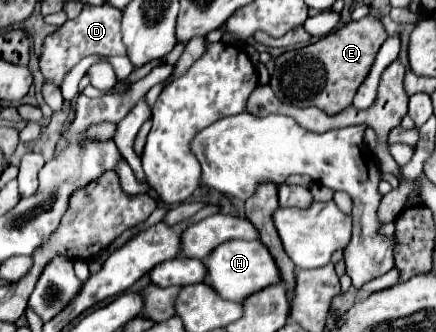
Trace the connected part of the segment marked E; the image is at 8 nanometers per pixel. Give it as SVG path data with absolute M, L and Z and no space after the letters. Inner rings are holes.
M364 16L362 20L348 22L346 26L330 32L328 36L310 46L290 50L278 56L270 86L280 100L294 106L318 106L326 114L342 112L344 108L352 106L352 98L358 86L368 76L376 52L386 38L388 34L382 22L374 16Z

